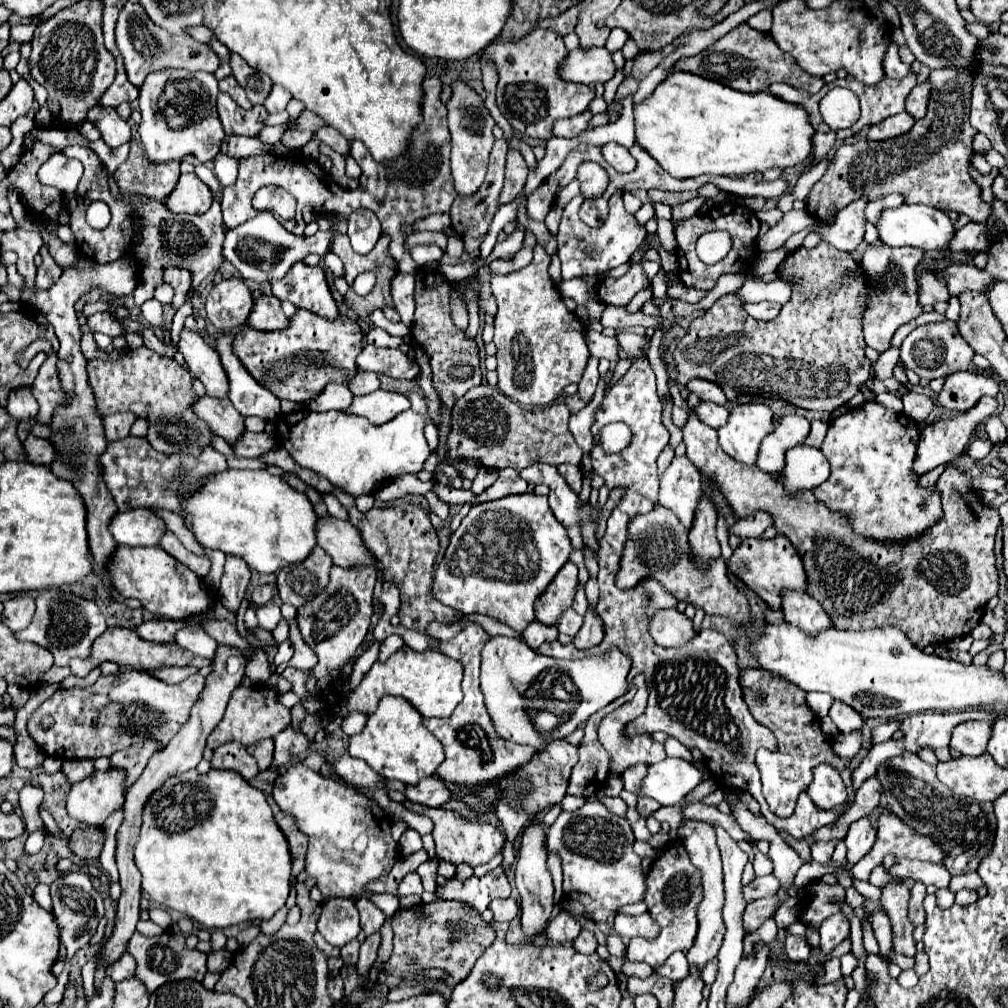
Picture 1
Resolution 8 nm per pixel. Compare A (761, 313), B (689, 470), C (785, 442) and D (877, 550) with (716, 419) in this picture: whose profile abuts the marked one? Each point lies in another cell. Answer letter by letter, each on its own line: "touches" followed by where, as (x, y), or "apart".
A: apart
B: apart
C: apart
D: touches (703, 421)

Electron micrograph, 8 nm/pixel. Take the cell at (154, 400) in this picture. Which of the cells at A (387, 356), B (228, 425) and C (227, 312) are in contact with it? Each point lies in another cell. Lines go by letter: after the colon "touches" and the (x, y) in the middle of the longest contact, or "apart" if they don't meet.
A: apart
B: touches (199, 417)
C: apart

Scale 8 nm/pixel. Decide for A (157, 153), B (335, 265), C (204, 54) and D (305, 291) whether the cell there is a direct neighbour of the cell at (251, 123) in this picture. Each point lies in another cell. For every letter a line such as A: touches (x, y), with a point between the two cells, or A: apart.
A: touches (218, 114)
B: apart
C: apart
D: apart

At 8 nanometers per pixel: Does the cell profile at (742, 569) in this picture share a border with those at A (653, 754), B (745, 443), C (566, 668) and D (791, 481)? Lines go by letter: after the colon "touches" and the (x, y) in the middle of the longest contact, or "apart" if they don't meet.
A: apart
B: apart
C: apart
D: apart

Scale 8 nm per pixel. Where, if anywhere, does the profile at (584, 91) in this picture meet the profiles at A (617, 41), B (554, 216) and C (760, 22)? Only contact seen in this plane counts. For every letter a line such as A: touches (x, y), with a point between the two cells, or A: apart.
A: apart
B: apart
C: apart

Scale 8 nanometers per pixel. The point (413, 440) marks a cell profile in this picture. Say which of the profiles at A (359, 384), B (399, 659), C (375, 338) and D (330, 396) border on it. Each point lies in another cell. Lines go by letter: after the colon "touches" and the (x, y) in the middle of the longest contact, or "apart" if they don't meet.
A: apart
B: apart
C: apart
D: touches (325, 411)

